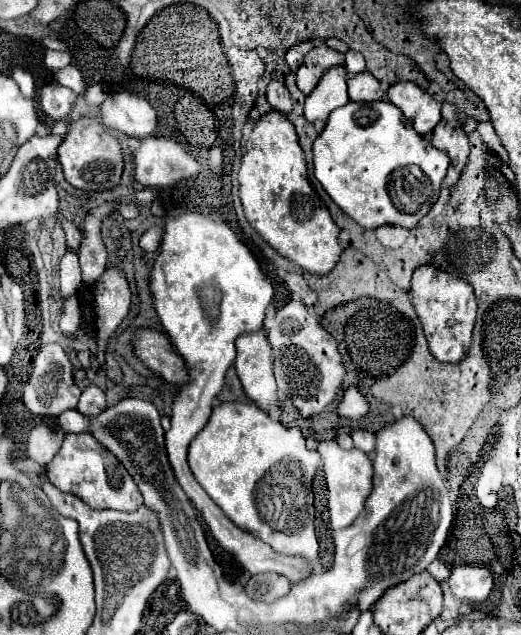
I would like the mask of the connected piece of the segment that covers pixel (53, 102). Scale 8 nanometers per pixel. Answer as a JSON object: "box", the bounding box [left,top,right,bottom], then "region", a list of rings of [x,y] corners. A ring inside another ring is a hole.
{"box":[40,83,78,119],"region":[[[60,83],[44,85],[42,91],[40,91],[42,111],[50,119],[62,119],[62,117],[66,117],[72,111],[76,99],[78,99],[78,95],[72,89],[60,85]]]}

